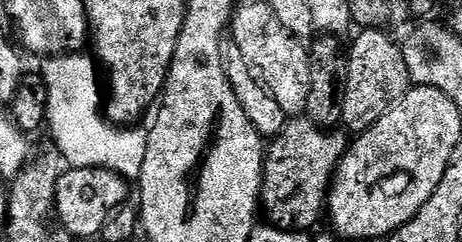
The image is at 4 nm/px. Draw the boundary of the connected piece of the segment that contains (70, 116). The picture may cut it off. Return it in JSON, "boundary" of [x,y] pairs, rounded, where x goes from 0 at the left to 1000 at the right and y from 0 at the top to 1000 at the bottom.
{"boundary":[[[126,223],[117,231],[126,264],[108,264],[108,281],[100,281],[100,314],[108,314],[108,351],[95,364],[97,393],[108,401],[97,401],[95,442],[97,442],[97,508],[104,512],[108,500],[117,496],[117,529],[126,529],[126,579],[134,579],[134,612],[143,612],[143,636],[134,649],[139,665],[145,645],[152,645],[152,657],[141,669],[143,678],[152,674],[154,661],[169,661],[169,694],[214,694],[219,678],[247,678],[247,698],[251,694],[281,694],[281,678],[290,678],[290,661],[307,661],[310,636],[316,632],[316,570],[318,550],[307,545],[299,533],[299,521],[249,521],[240,512],[229,488],[216,467],[214,442],[212,455],[206,442],[208,413],[208,372],[199,355],[199,331],[186,293],[193,289],[195,264],[186,248],[175,248],[175,227],[169,223]]]}

